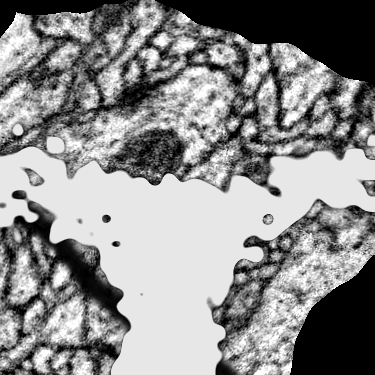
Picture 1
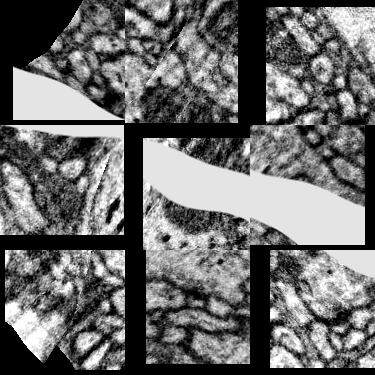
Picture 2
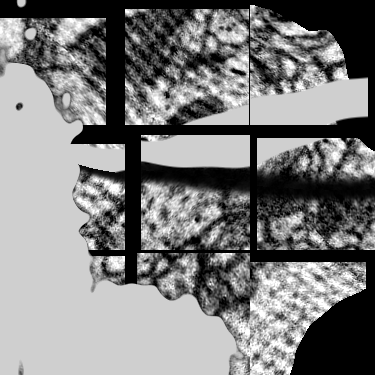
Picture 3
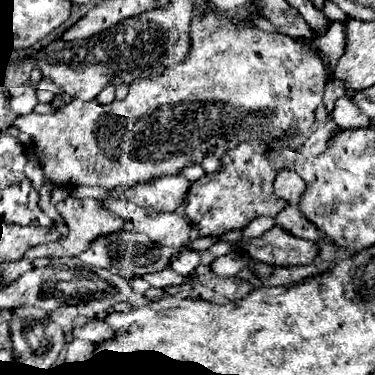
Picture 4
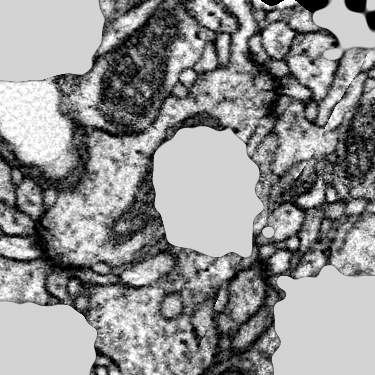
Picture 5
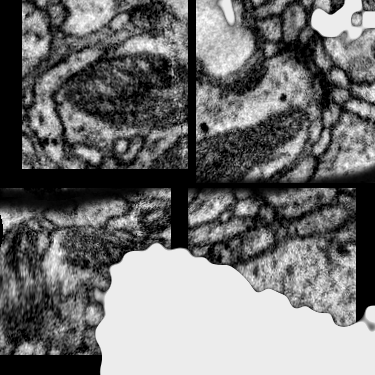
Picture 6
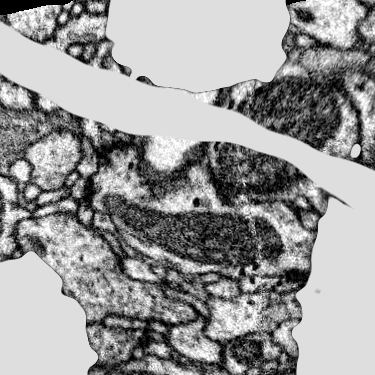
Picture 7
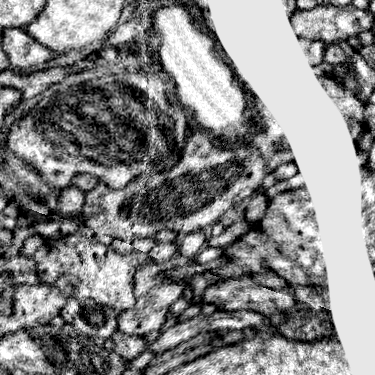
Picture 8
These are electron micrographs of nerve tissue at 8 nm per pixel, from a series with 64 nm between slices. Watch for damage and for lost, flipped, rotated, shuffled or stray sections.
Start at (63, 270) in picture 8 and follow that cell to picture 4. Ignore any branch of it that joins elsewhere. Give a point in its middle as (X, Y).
(169, 230)

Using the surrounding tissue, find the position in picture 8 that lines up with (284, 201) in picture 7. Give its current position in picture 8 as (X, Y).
(102, 175)

